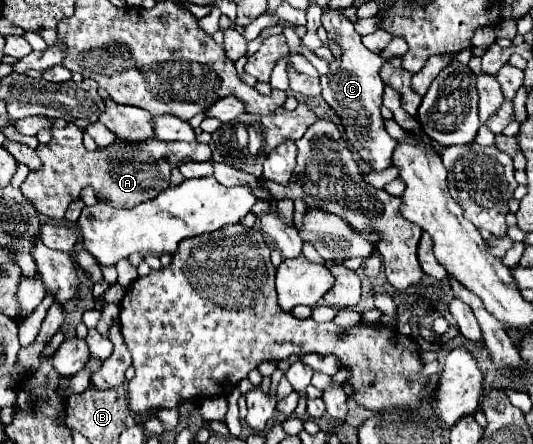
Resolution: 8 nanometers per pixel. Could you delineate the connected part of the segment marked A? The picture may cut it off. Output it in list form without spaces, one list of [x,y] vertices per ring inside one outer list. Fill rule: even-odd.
[[[64,118],[54,120],[52,124],[52,140],[48,144],[40,144],[36,148],[42,170],[34,170],[28,174],[24,184],[20,186],[24,198],[32,200],[36,210],[44,216],[54,216],[54,220],[64,220],[66,208],[70,202],[74,202],[80,196],[80,190],[84,186],[92,186],[96,196],[104,202],[108,202],[114,208],[134,208],[140,202],[146,202],[154,196],[158,196],[164,188],[170,186],[170,172],[172,168],[184,164],[184,162],[206,162],[210,160],[210,146],[202,142],[162,142],[162,140],[150,140],[150,142],[114,142],[106,146],[102,152],[88,152],[82,144],[82,130],[74,122],[66,122]]]

